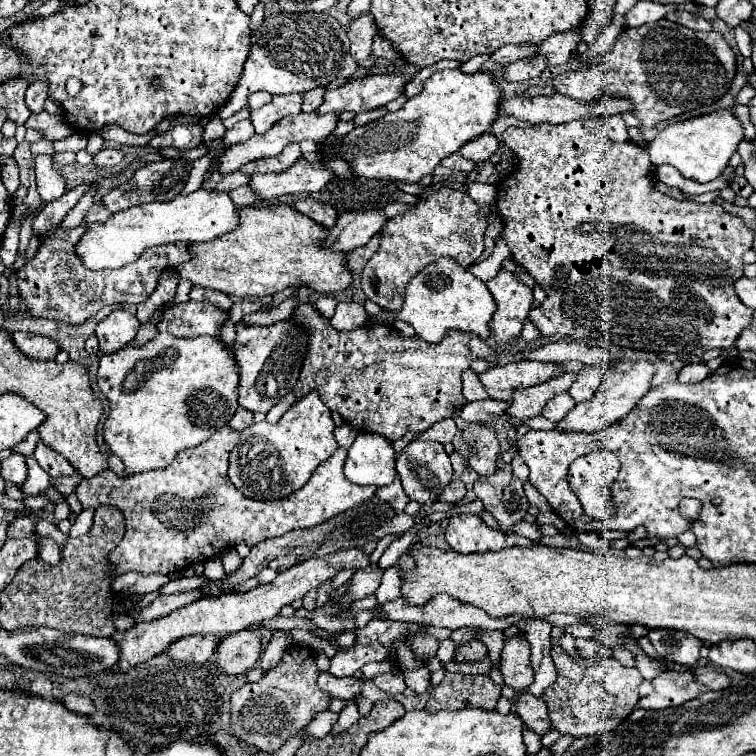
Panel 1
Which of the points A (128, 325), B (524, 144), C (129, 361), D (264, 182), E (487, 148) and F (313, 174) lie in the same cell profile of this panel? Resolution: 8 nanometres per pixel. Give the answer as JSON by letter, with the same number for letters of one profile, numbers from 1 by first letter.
{"A":1,"B":2,"C":3,"D":4,"E":5,"F":4}

